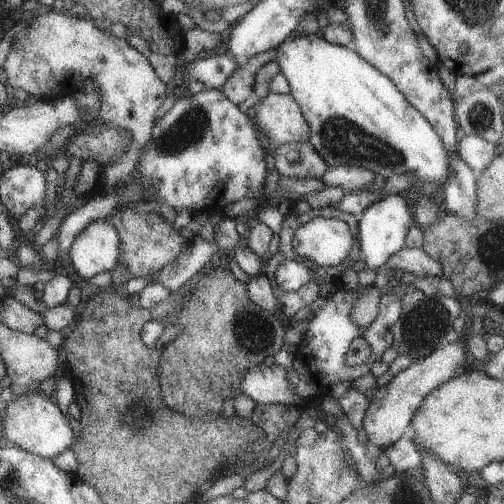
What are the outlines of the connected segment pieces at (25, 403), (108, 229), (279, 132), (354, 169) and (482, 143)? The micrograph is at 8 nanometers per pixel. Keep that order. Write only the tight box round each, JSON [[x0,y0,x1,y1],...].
[[2,391,78,459],[68,219,121,281],[255,92,310,146],[322,166,376,193],[457,135,499,172]]

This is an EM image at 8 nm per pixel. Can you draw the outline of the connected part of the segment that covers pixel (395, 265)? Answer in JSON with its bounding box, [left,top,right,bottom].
[385,247,443,276]

